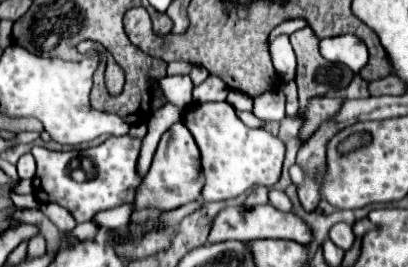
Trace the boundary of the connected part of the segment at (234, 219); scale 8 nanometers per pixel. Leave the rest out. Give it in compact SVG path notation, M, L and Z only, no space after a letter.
M260 204L254 208L242 208L242 206L226 206L214 216L208 242L222 242L222 240L256 240L256 238L282 238L282 240L294 240L298 244L308 244L312 240L310 228L294 214L280 212L272 204Z

